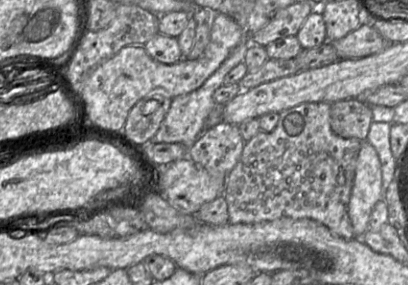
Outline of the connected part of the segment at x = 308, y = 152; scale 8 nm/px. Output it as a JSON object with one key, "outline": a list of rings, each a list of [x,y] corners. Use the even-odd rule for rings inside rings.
{"outline":[[[312,102],[283,110],[279,113],[279,120],[273,131],[260,130],[245,142],[237,164],[225,179],[224,197],[228,205],[230,224],[252,224],[283,217],[307,218],[323,224],[345,240],[355,237],[347,206],[362,141],[357,138],[343,138],[332,131],[330,108],[330,103]]]}

